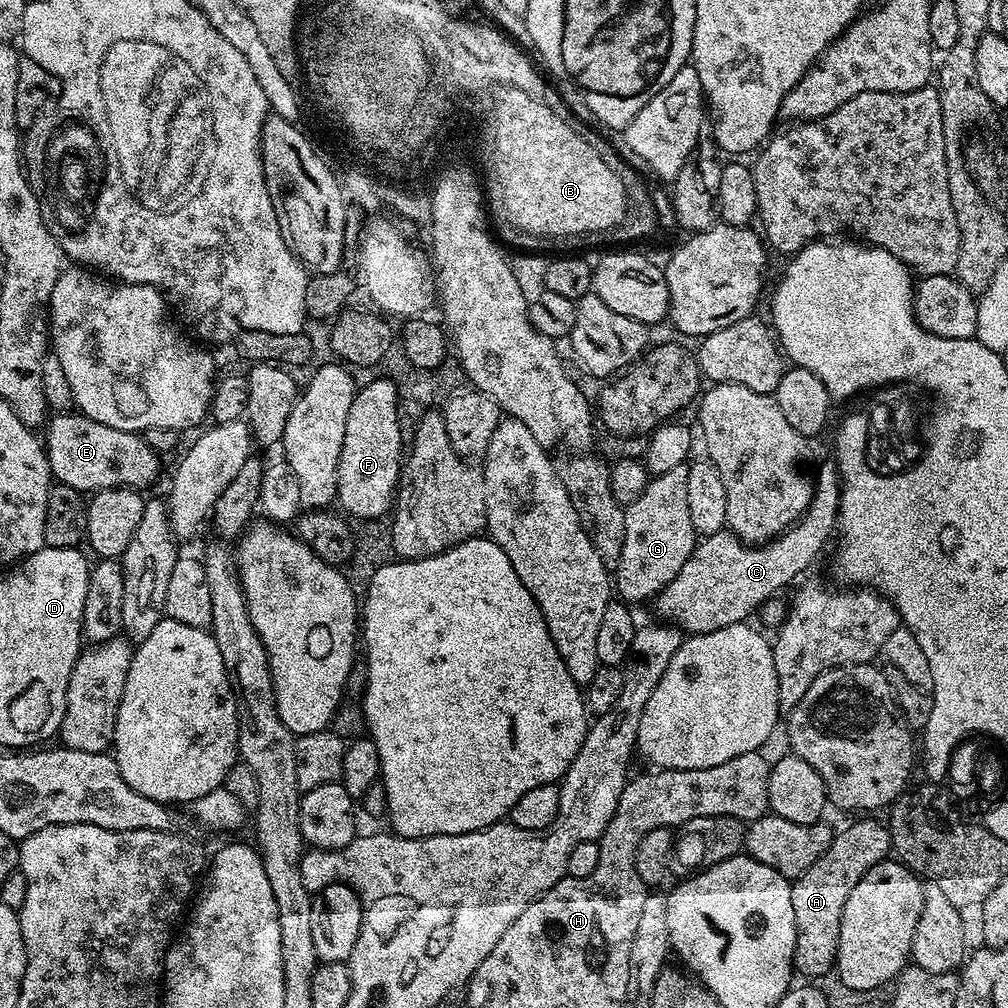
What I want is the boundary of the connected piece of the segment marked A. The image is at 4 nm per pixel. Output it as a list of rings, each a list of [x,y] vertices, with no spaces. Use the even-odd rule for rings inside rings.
[[[856,818],[849,828],[837,831],[832,837],[832,844],[820,855],[818,862],[810,866],[801,876],[795,877],[792,884],[792,901],[794,902],[794,926],[796,927],[796,945],[792,955],[792,963],[795,971],[809,978],[824,976],[833,971],[836,963],[836,951],[838,950],[838,938],[840,937],[840,919],[842,910],[846,906],[846,898],[850,898],[850,890],[858,886],[858,882],[876,864],[889,859],[892,852],[892,833],[883,823],[876,818]]]

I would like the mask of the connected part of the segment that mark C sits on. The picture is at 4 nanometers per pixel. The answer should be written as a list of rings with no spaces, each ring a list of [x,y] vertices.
[[[831,463],[820,468],[820,477],[814,480],[812,505],[803,516],[788,529],[787,532],[769,540],[767,544],[753,546],[745,544],[730,530],[715,532],[703,537],[692,549],[690,558],[682,562],[682,570],[674,574],[669,584],[654,598],[656,612],[661,621],[667,622],[680,629],[681,633],[697,636],[714,630],[722,630],[726,626],[743,624],[749,619],[752,611],[763,609],[769,600],[773,599],[791,580],[796,580],[816,560],[816,555],[824,548],[828,539],[833,539],[836,528],[836,515],[840,513],[840,474]]]

